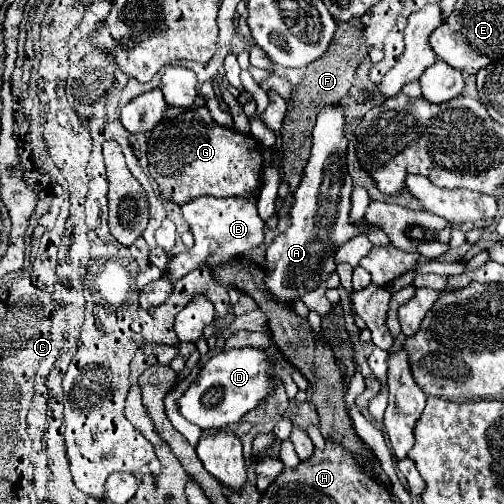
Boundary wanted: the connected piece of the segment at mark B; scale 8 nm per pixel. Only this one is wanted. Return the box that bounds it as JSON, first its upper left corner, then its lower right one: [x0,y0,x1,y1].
[166,193,264,281]

